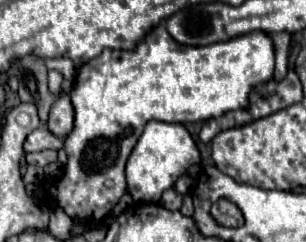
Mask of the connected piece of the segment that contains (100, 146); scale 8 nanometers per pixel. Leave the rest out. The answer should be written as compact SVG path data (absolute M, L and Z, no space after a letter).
M158 24L132 50L104 48L100 56L80 66L76 74L74 88L70 92L70 100L74 106L74 128L64 138L64 150L68 160L64 164L62 176L46 184L50 204L62 208L72 220L76 216L86 218L86 214L110 214L110 210L126 194L124 166L148 120L188 124L218 118L228 110L244 108L250 88L270 80L272 74L274 46L266 32L250 32L228 42L204 48L190 48L176 44L166 32L166 26Z

